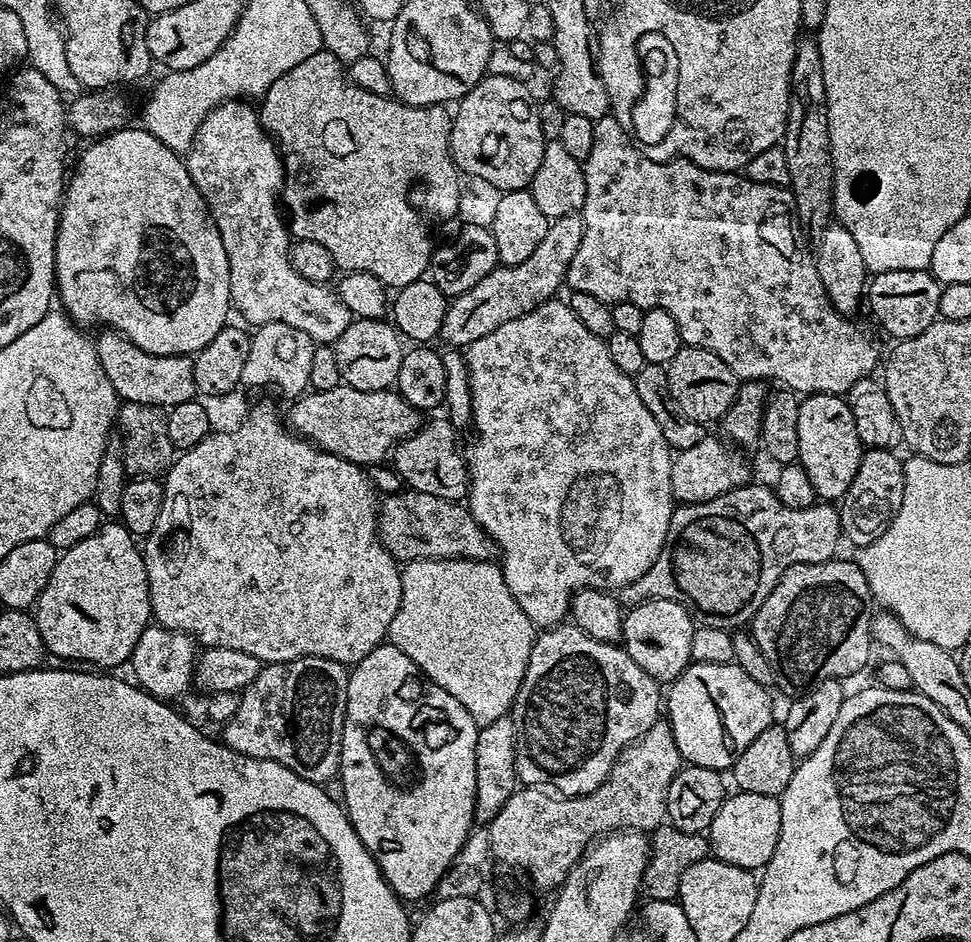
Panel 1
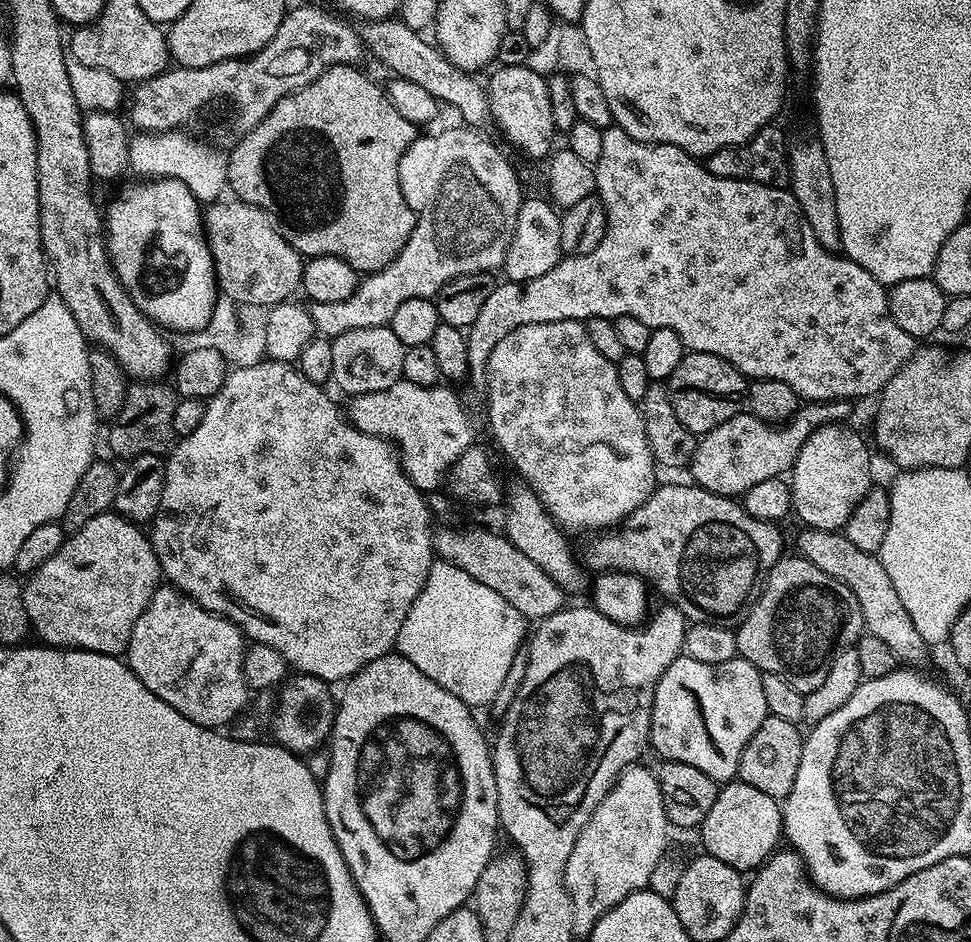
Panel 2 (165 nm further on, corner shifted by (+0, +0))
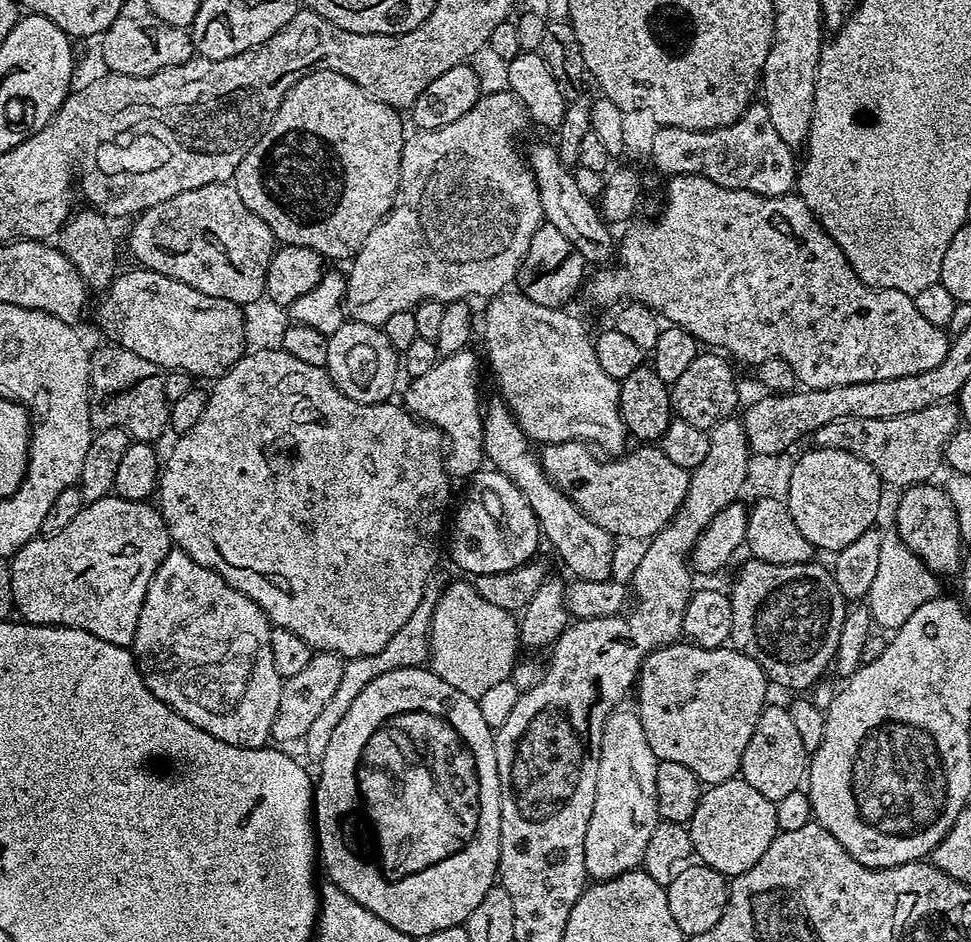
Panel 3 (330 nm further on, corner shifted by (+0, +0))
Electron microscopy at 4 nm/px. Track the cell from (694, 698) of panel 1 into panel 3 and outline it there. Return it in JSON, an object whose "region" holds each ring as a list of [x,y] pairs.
{"region":[[[677,642],[655,648],[640,663],[634,697],[640,703],[638,715],[642,730],[646,730],[646,742],[650,742],[650,750],[654,750],[657,761],[682,762],[682,766],[690,766],[690,770],[694,770],[701,782],[711,786],[733,779],[739,773],[742,750],[746,750],[746,742],[750,742],[750,734],[754,734],[760,712],[766,707],[764,695],[768,688],[770,681],[762,666],[735,648],[700,648],[691,642]]]}

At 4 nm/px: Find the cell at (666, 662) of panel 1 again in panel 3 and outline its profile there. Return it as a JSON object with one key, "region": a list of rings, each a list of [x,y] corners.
{"region":[[[496,398],[492,405],[487,405],[484,408],[484,455],[487,463],[493,469],[504,474],[521,491],[521,494],[525,496],[530,510],[536,515],[546,544],[548,542],[549,546],[560,555],[561,562],[573,572],[571,575],[575,579],[585,580],[586,582],[602,582],[603,580],[613,579],[613,536],[606,530],[602,530],[602,526],[590,522],[590,518],[586,518],[586,514],[582,514],[582,510],[578,510],[578,506],[568,496],[562,494],[562,490],[558,490],[556,483],[544,473],[539,455],[534,451],[534,448],[532,452],[531,447],[533,448],[533,445],[530,443],[527,434],[520,429],[518,422],[512,417],[512,411],[504,403],[503,399]]]}

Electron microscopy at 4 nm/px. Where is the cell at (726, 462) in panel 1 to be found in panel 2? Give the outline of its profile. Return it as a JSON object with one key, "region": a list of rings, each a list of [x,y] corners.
{"region":[[[846,400],[804,402],[799,405],[787,423],[779,424],[769,424],[758,419],[748,410],[742,411],[734,418],[722,422],[722,426],[714,426],[714,430],[703,433],[697,439],[694,458],[690,465],[691,483],[719,496],[743,497],[744,492],[750,490],[750,486],[758,486],[758,482],[766,482],[766,478],[783,477],[785,474],[791,473],[794,462],[798,458],[798,450],[802,450],[802,446],[806,446],[806,438],[810,438],[810,434],[814,434],[814,430],[818,430],[824,424],[838,424],[847,421],[852,407],[853,405]]]}

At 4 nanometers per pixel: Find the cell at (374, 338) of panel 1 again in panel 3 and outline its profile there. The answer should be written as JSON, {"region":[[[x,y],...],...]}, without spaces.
{"region":[[[348,320],[328,337],[328,377],[336,383],[338,390],[342,390],[342,394],[346,394],[346,398],[354,398],[354,402],[385,403],[396,388],[396,372],[398,376],[401,368],[396,348],[390,346],[390,338],[386,338],[383,327]]]}

